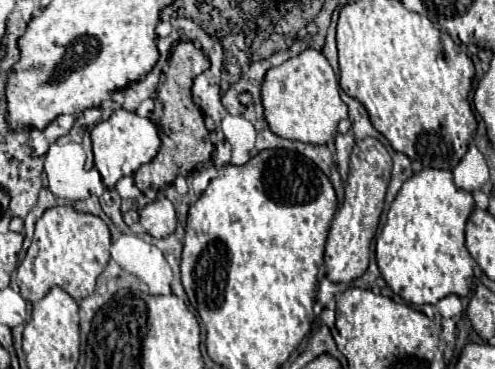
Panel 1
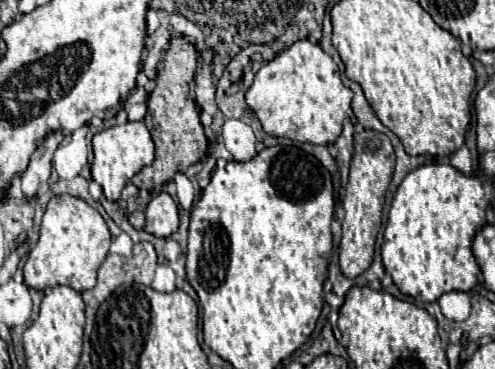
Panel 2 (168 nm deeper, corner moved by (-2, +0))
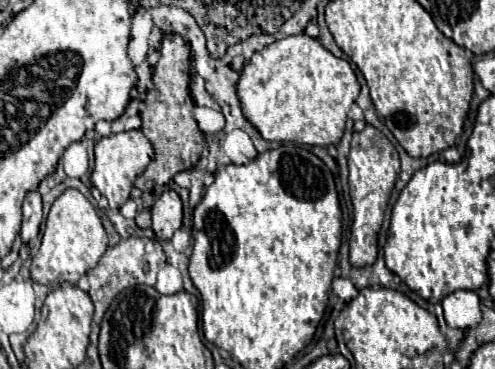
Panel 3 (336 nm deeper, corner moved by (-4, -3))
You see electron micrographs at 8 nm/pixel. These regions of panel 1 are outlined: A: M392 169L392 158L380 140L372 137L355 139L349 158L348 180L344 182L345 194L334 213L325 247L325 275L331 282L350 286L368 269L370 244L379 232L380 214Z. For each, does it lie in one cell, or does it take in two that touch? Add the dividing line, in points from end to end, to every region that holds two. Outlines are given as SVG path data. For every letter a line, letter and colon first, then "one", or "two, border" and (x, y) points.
A: one

